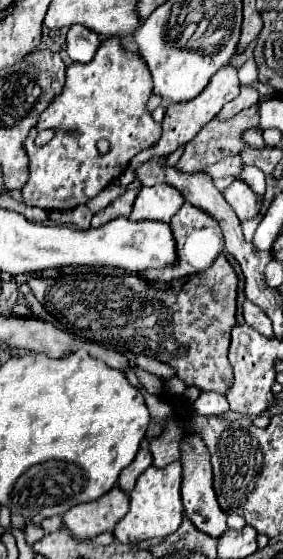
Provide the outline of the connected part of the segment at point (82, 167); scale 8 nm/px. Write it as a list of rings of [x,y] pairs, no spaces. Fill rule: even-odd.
[[[109,38],[101,42],[101,48],[97,50],[95,58],[89,64],[71,64],[67,68],[67,80],[61,90],[61,94],[45,108],[45,112],[39,116],[39,122],[35,128],[31,128],[25,152],[29,154],[29,180],[21,188],[23,202],[29,206],[37,206],[41,210],[53,212],[53,210],[71,210],[79,204],[87,204],[89,198],[95,198],[105,186],[109,186],[119,174],[121,168],[125,170],[129,160],[145,150],[151,148],[161,138],[161,124],[155,122],[147,110],[147,100],[151,96],[151,74],[141,60],[137,52],[131,52],[123,48],[119,38]],[[41,130],[55,130],[55,136],[49,144],[43,148],[37,148],[33,144],[37,132]],[[105,138],[111,142],[111,152],[101,156],[97,152],[97,142]]]

